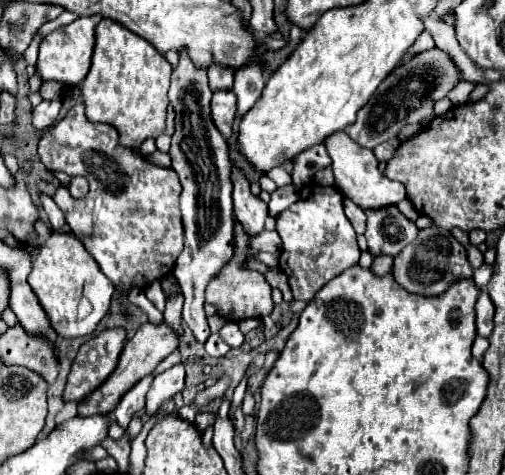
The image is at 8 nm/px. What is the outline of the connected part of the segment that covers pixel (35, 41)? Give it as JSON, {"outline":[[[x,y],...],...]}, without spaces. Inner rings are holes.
{"outline":[[[36,34],[28,46],[28,50],[24,52],[24,58],[26,58],[26,64],[34,66],[36,64],[36,58],[38,58],[38,48],[40,48],[40,42],[42,42],[42,36]]]}

